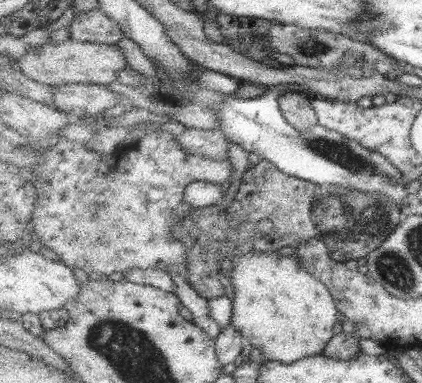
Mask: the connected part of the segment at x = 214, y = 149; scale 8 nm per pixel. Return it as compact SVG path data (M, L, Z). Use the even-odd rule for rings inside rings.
M187 127L184 134L176 136L182 145L194 155L203 155L212 159L231 158L231 141L220 127L211 130Z

